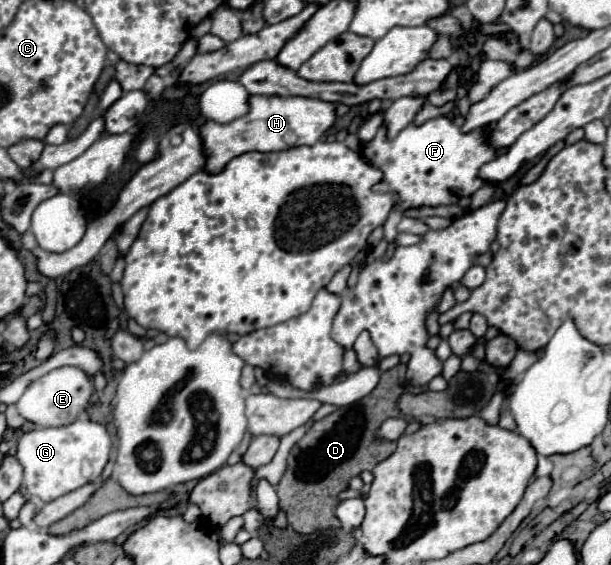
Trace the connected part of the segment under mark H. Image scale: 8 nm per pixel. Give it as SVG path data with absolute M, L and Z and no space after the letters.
M251 96L251 110L247 116L233 120L229 124L215 124L213 120L205 122L201 126L201 138L203 138L203 152L207 156L207 170L219 172L231 156L239 156L239 152L277 152L291 146L311 146L315 144L327 128L335 122L335 106L327 104L323 100L311 100L303 96Z

